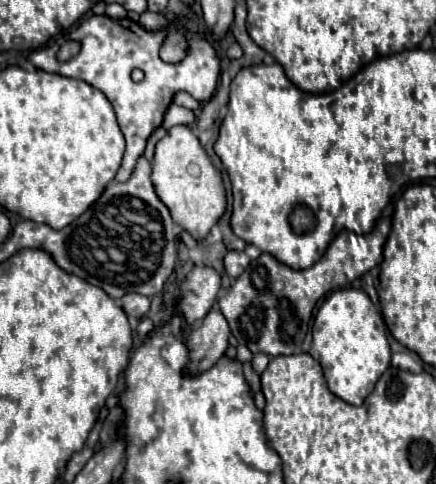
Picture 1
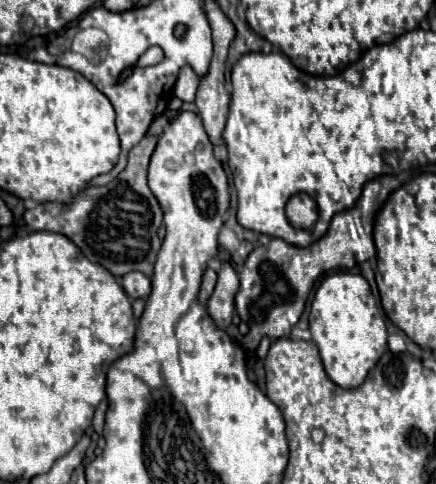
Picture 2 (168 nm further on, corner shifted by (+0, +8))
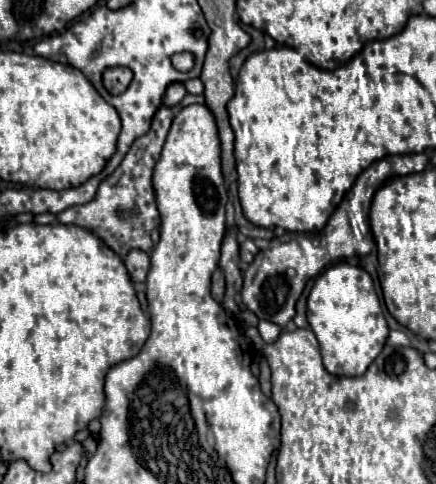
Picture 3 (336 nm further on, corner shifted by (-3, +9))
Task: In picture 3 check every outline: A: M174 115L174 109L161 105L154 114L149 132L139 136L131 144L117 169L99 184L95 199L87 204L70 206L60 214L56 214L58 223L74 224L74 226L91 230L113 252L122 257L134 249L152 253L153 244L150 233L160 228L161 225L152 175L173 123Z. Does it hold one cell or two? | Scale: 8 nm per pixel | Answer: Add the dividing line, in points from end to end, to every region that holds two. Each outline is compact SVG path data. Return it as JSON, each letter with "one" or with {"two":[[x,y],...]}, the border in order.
{"A":"one"}

